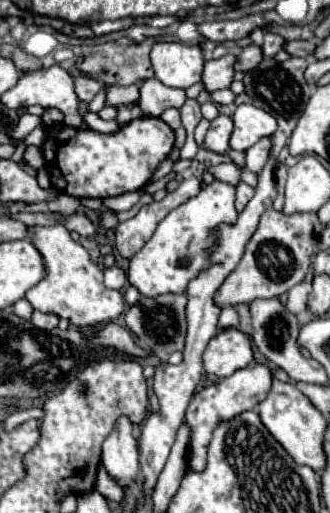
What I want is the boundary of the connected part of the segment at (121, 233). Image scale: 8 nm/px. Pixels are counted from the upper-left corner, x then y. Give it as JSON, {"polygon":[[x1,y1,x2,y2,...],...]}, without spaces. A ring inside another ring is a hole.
{"polygon":[[193,176,183,180,175,192,169,192,163,200,151,202,139,210,139,214,127,222,121,222,115,230,115,248,123,258,133,258,153,236,157,224,177,206,187,202,189,198,197,196,201,190,201,182]]}

